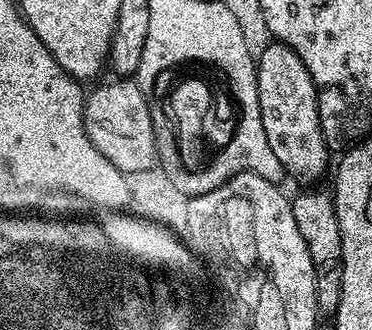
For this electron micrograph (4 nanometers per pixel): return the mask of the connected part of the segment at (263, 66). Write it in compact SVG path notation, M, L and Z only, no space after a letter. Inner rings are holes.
M277 41L264 49L256 60L256 69L260 115L272 153L288 175L306 181L316 180L328 165L330 150L321 129L318 91L311 74L292 48Z

